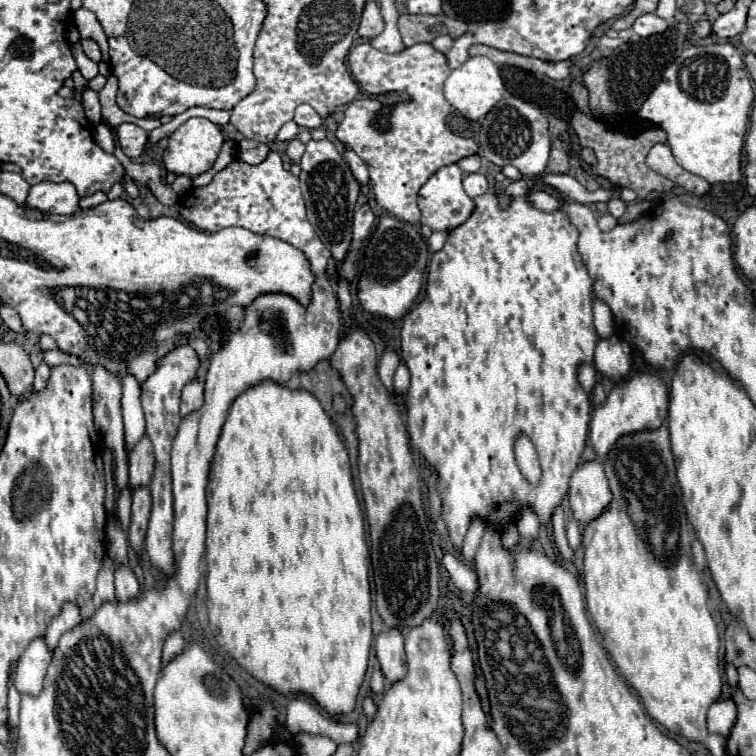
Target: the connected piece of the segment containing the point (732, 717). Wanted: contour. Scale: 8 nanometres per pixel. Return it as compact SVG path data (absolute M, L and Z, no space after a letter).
M719 700L709 708L707 724L709 724L709 730L715 734L729 736L735 720L737 720L737 708L733 700Z

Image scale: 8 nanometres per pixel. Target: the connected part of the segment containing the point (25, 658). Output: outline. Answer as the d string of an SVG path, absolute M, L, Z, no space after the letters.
M35 638L17 662L17 670L13 678L15 688L21 694L23 692L39 694L39 690L43 688L43 680L45 680L49 662L51 662L51 650L45 644L45 638Z

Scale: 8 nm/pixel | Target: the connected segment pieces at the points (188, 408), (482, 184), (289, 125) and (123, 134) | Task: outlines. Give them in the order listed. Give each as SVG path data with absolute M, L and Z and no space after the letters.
M191 382L183 388L183 396L181 396L181 416L187 416L195 410L199 410L203 406L203 384L201 382Z
M475 172L475 174L467 174L463 178L463 190L467 192L469 198L477 198L481 194L487 194L489 192L489 182L483 174Z
M289 121L281 127L279 132L277 133L275 140L281 142L289 141L292 140L293 138L296 138L299 132L300 132L299 126L297 126L295 122Z
M121 124L117 128L117 136L119 136L119 144L123 148L123 152L129 158L137 158L143 154L145 146L147 146L147 132L135 124Z

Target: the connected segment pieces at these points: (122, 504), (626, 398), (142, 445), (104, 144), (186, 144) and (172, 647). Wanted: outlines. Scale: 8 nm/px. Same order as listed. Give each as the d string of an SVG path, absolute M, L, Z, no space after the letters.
M123 490L117 499L117 519L121 522L123 530L129 526L129 516L131 516L131 490Z
M637 372L611 390L603 406L592 413L588 444L598 458L604 458L613 444L625 436L643 430L657 430L669 414L669 388L655 372Z
M143 436L131 450L129 450L129 486L149 486L153 474L153 446L147 436Z
M99 124L99 126L95 128L93 138L95 138L95 142L97 142L103 150L107 150L109 154L113 154L113 134L111 134L111 130L109 130L105 124Z
M189 118L185 124L181 124L169 136L169 146L165 148L163 164L173 174L185 174L185 176L193 178L193 176L199 176L199 174L211 170L221 146L223 146L223 134L221 134L219 126L215 126L213 122L209 122L205 118Z
M173 632L163 646L163 662L169 662L171 658L175 658L175 654L179 654L179 650L185 648L185 640L181 632Z

